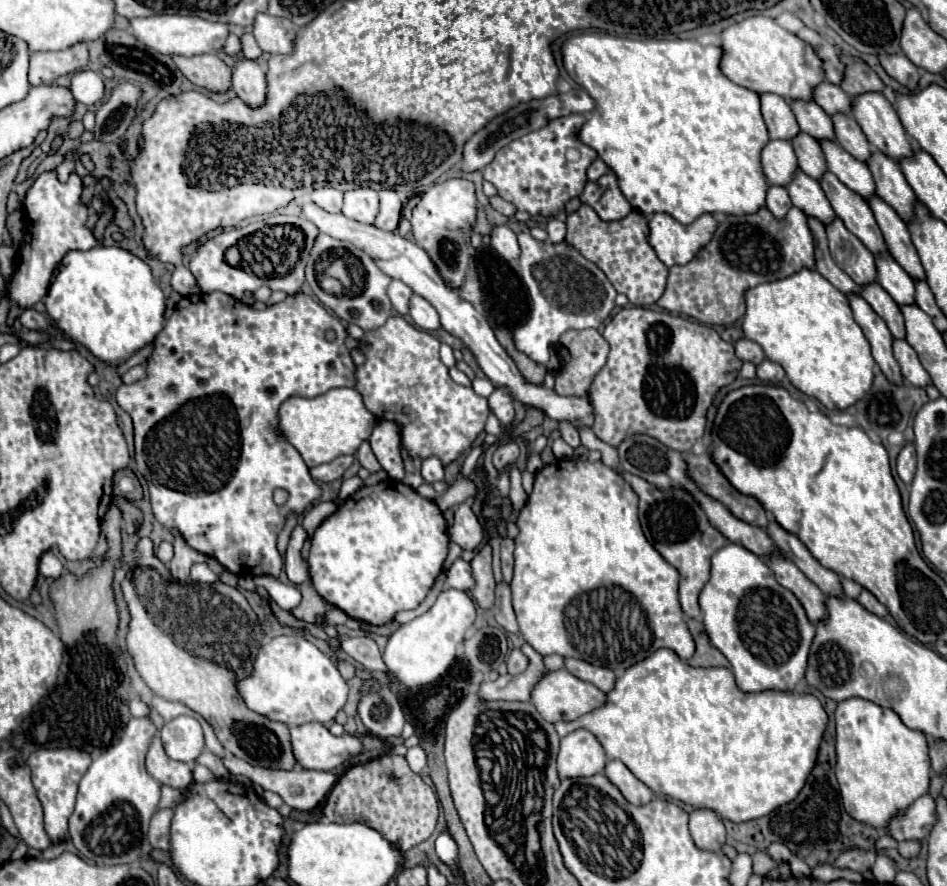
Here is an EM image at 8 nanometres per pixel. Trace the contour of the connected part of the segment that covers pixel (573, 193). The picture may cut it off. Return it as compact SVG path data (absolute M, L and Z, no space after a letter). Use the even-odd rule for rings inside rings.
M570 114L550 120L548 126L510 142L502 150L498 150L494 160L482 170L484 180L492 182L506 202L512 202L518 210L524 210L532 216L552 216L556 212L562 212L564 204L570 198L580 196L584 184L588 182L586 170L598 156L590 146L578 140L578 132L584 122L584 114ZM568 148L576 148L580 152L580 158L576 162L566 160Z

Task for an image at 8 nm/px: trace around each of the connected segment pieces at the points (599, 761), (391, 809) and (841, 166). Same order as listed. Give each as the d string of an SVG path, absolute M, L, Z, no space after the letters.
M578 728L560 740L558 752L560 778L594 776L602 772L604 766L606 766L604 748L590 730Z
M380 756L366 764L348 768L326 798L326 816L340 816L344 822L362 822L382 832L394 846L416 846L416 832L434 832L438 822L436 792L410 770L404 756Z
M820 142L826 162L828 162L828 170L832 174L838 176L838 180L848 186L852 192L856 192L858 196L862 196L866 202L870 202L876 194L874 188L874 178L870 176L870 170L864 162L858 162L854 156L850 156L840 144L836 142Z

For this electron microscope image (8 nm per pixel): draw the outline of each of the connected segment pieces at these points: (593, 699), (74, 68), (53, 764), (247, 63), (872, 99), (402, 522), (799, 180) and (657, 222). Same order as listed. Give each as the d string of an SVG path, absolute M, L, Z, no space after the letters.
M562 668L556 672L548 672L536 684L536 688L532 692L532 704L542 714L542 718L552 724L554 722L570 722L570 720L578 720L578 716L584 716L586 712L592 712L594 708L602 708L602 704L606 704L606 694L602 690L598 690L594 684L578 680L576 676L572 676L570 672L566 672Z
M74 44L60 52L32 52L28 80L32 86L54 82L60 76L84 70L88 64L88 46Z
M74 748L38 750L38 752L30 754L26 764L32 770L32 782L34 782L34 788L38 792L38 798L42 802L42 808L44 808L46 832L56 842L56 840L60 840L68 834L68 818L74 810L80 778L84 776L86 768L90 766L90 756L86 752L80 752L80 750L74 750Z
M238 58L232 74L232 88L250 108L260 108L266 104L266 74L258 62Z
M862 94L854 98L852 116L874 150L880 150L896 162L914 156L912 144L896 110L882 94Z
M384 480L384 482L378 482L374 486L362 486L358 492L354 492L352 496L348 496L334 514L330 514L314 532L312 536L312 546L310 546L310 554L308 554L308 566L310 566L310 580L312 580L312 586L314 590L332 606L336 606L338 610L342 610L344 614L348 614L350 618L354 620L360 620L360 622L368 622L370 626L384 626L388 622L394 620L394 616L402 610L414 610L418 608L418 604L426 598L426 594L430 592L430 588L434 586L438 574L442 572L442 564L446 560L446 554L448 554L448 534L446 534L446 520L440 512L440 508L436 506L436 502L428 500L428 498L422 498L416 490L410 488L410 498L406 494L402 494L398 490L398 482L392 482L392 480Z
M802 170L796 172L792 184L788 186L788 194L790 194L792 204L796 208L800 208L806 216L818 218L824 226L834 222L836 214L834 214L830 202L826 200L822 186L816 180L812 180L810 176L806 176Z
M654 214L650 218L650 244L666 266L684 266L690 260L694 260L694 256L712 240L714 228L718 228L718 222L714 220L712 214L704 214L688 226L682 226L670 214Z

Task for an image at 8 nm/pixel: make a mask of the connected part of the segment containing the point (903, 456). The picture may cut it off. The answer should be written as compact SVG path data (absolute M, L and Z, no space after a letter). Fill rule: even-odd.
M906 444L902 448L902 452L898 454L898 462L896 462L896 472L900 476L900 480L904 484L910 484L916 472L916 456L914 456L914 446Z

